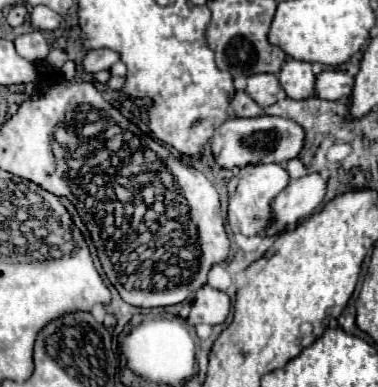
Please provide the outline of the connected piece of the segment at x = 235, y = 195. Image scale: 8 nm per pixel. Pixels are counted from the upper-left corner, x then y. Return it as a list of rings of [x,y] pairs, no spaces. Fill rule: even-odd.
[[[279,163],[247,165],[235,177],[231,177],[227,183],[227,195],[229,195],[227,219],[233,233],[241,233],[245,237],[261,235],[271,219],[271,201],[287,187],[287,183],[289,183],[289,175],[285,171],[285,165]]]

